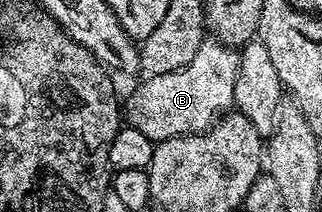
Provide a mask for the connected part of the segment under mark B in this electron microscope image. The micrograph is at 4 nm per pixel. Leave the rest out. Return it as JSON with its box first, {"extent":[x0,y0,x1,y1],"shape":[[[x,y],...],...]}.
{"extent":[126,38,240,142],"shape":[[[215,38],[205,39],[198,54],[194,54],[194,62],[190,62],[190,66],[186,66],[180,72],[148,76],[133,90],[128,104],[126,100],[127,127],[142,130],[142,134],[146,134],[146,138],[154,142],[169,140],[175,136],[196,136],[199,132],[207,132],[221,114],[227,113],[233,107],[234,82],[238,82],[239,62],[240,53],[237,49],[230,48]]]}

